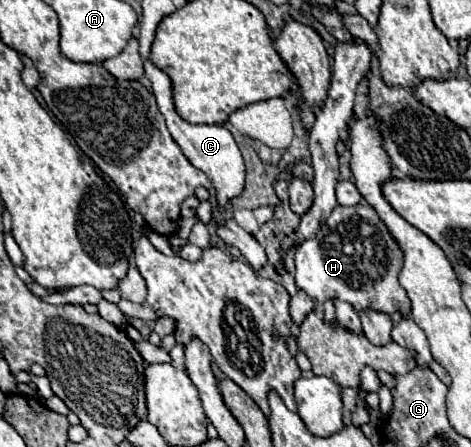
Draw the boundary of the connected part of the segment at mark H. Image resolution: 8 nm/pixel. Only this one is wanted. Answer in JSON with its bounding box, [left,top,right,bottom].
[296,205,408,315]

